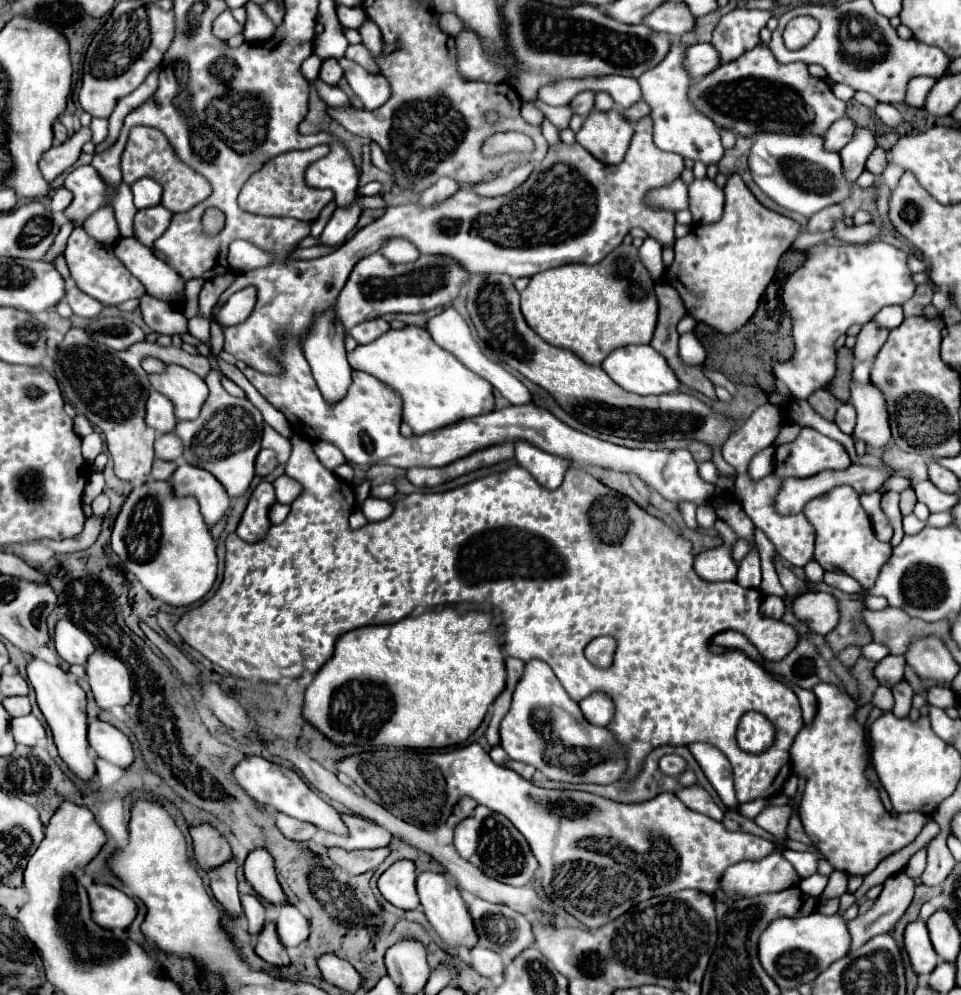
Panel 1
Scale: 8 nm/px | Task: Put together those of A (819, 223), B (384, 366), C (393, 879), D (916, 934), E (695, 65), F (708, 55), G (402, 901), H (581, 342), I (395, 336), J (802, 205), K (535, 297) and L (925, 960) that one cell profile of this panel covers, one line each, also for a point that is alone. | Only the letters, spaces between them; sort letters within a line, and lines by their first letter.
A
B I
C G
D L
E F
H K
J

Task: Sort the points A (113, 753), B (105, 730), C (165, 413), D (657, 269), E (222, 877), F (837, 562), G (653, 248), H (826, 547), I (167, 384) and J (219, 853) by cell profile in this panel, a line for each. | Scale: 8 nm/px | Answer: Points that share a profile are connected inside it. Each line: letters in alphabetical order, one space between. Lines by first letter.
A B
C
D G
E
F H
I
J

